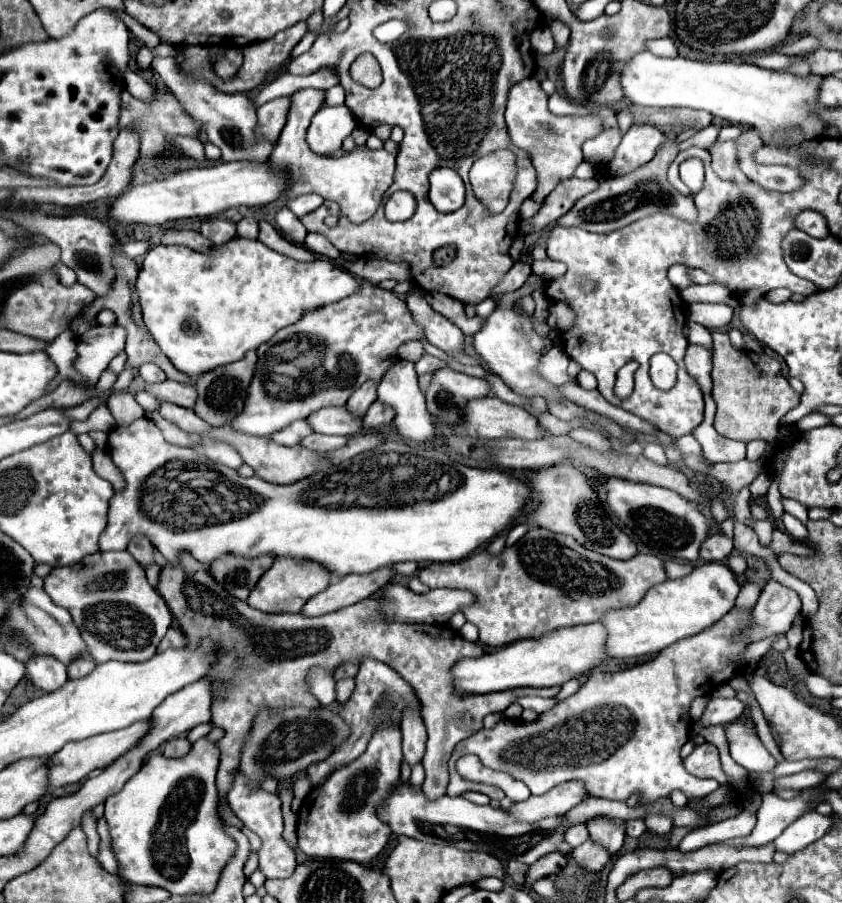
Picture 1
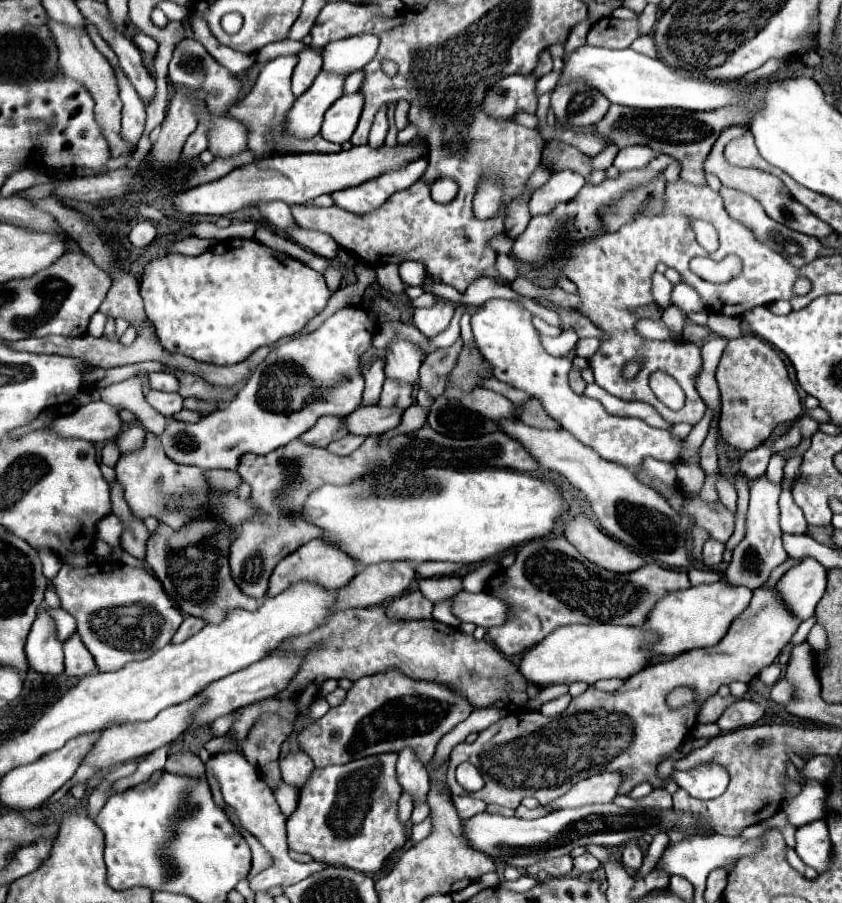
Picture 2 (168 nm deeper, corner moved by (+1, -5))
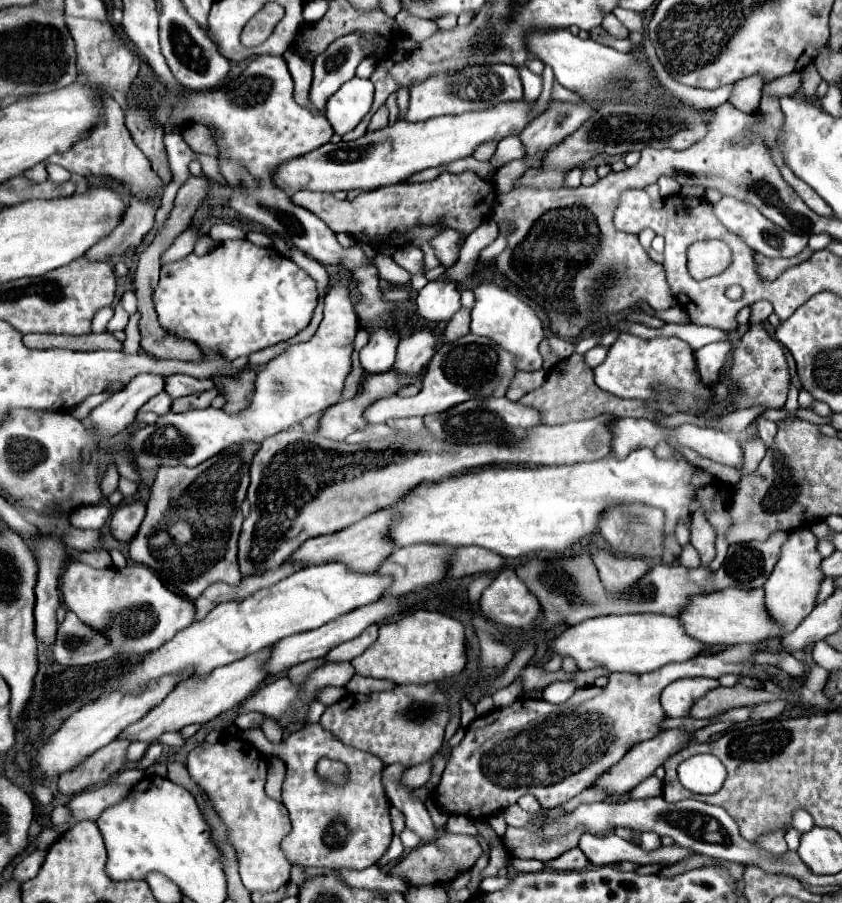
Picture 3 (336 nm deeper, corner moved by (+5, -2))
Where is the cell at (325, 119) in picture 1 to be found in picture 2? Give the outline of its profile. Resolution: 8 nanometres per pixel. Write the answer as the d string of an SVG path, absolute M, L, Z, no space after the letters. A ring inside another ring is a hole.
M362 92L344 94L342 98L338 98L324 116L324 124L320 130L322 138L338 144L344 144L346 140L350 140L360 120L362 106L364 106Z

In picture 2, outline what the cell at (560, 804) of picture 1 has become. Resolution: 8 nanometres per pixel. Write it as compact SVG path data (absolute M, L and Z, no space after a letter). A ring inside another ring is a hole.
M602 772L602 774L590 776L586 780L580 780L562 798L558 798L558 802L552 802L550 806L560 810L560 808L580 808L586 804L612 802L622 780L624 780L622 774L618 772Z

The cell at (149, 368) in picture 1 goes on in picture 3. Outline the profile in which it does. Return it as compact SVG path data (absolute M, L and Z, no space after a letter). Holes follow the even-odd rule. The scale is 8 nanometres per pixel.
M168 375L164 379L166 379L164 391L172 399L184 397L184 395L192 395L192 393L206 391L206 389L212 389L214 387L214 381L212 379L196 379L196 377L190 377L190 375Z

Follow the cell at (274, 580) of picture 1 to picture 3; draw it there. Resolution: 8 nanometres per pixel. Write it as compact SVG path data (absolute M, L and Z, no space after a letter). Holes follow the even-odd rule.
M386 509L370 513L362 521L358 521L342 531L308 539L306 543L302 543L302 547L298 547L298 551L294 551L294 555L290 555L290 559L286 559L286 563L302 563L304 567L322 565L322 563L346 563L346 567L350 567L350 571L376 571L380 567L380 563L394 549L394 545L386 539L386 529L388 529L390 521L392 521L392 513Z

